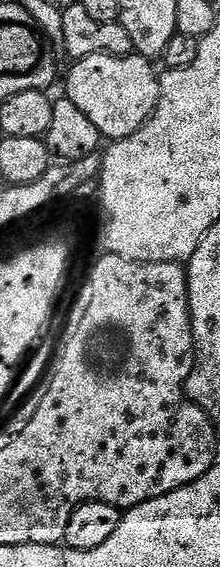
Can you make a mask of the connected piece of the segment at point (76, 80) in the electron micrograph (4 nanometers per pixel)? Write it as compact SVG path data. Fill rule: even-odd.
M90 55L81 61L72 61L68 69L66 100L90 118L101 138L109 142L126 139L141 129L156 110L160 77L152 70L152 65L149 58L139 55Z

